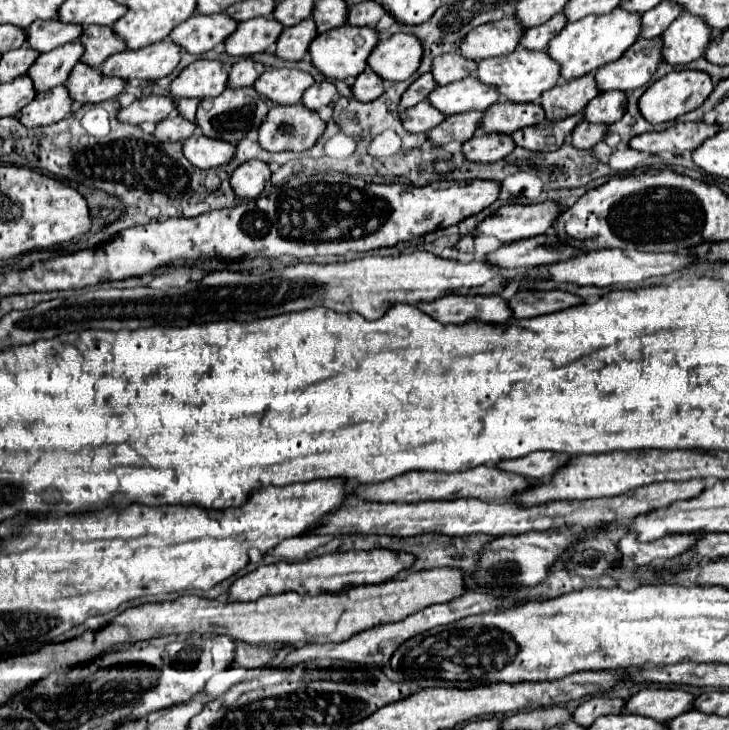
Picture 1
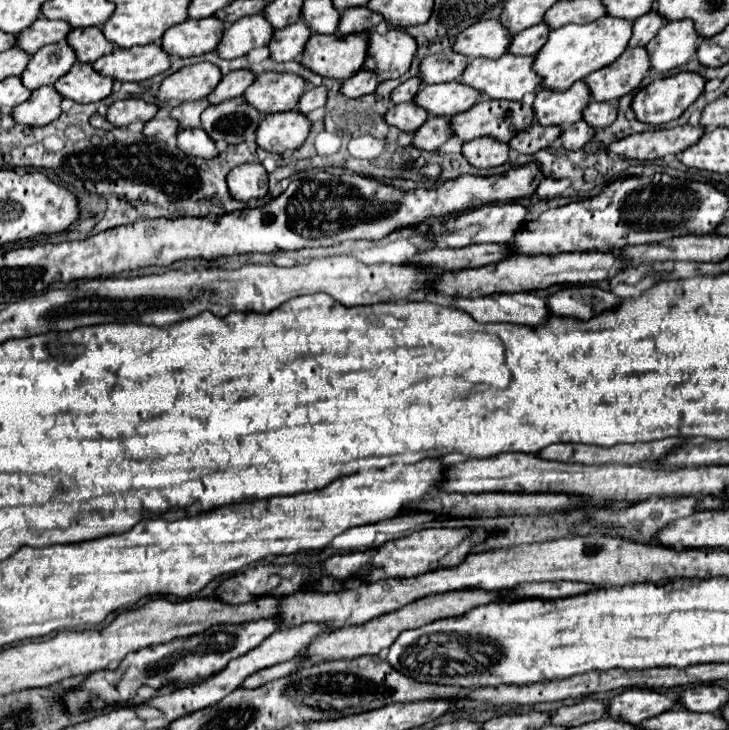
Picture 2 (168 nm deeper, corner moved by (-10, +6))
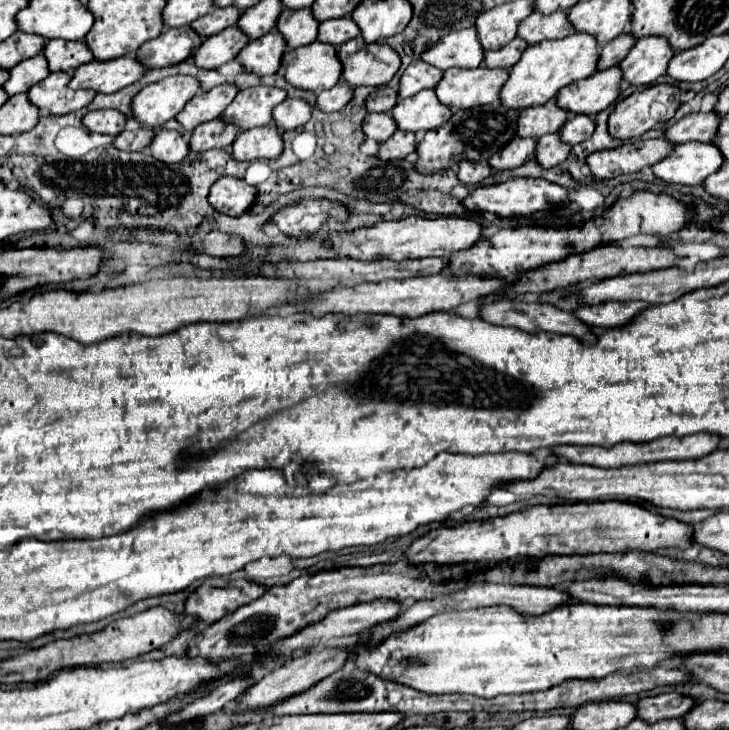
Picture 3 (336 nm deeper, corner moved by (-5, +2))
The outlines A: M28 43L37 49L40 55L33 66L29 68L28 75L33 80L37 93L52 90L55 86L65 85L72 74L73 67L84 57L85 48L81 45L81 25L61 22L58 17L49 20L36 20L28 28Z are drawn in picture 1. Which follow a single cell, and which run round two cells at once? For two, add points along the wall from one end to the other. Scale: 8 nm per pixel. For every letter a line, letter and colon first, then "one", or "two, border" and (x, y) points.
A: two, border (78, 41), (69, 41), (40, 53)

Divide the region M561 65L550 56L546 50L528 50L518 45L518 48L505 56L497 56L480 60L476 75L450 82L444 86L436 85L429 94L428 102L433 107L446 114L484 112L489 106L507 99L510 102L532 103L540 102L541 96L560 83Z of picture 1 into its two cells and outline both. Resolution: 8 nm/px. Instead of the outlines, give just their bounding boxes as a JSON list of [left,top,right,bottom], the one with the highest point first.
[[476,45,561,103],[428,75,502,116]]

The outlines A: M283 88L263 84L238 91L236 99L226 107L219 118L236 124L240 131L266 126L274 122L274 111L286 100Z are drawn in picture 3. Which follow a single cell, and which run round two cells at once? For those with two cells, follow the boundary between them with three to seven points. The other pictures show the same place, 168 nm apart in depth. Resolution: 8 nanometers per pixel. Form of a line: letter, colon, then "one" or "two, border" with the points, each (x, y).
A: one

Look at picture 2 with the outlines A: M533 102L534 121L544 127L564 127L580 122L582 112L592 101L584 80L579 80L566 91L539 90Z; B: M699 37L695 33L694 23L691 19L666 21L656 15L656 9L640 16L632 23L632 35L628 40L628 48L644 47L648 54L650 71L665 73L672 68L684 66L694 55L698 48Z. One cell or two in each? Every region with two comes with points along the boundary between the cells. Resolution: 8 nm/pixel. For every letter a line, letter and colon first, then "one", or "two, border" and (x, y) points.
A: one
B: two, border (666, 21), (655, 34), (643, 46)

